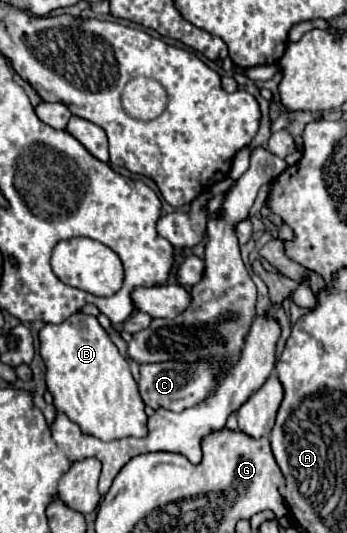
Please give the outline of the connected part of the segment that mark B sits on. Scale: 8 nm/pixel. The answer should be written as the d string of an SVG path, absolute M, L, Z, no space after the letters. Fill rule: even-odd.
M72 314L62 324L46 324L40 334L40 354L46 362L46 388L54 396L54 406L58 412L66 414L72 422L76 422L84 432L94 434L100 440L118 440L118 438L144 438L148 434L148 416L144 412L146 404L138 392L138 384L130 374L128 362L120 356L118 348L110 342L106 330L98 324L94 316Z

